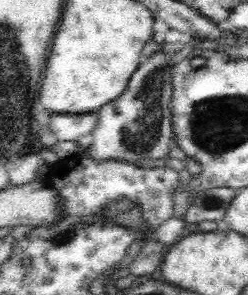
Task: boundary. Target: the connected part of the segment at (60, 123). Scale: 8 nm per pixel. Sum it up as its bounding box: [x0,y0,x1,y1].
[50,112,97,142]

